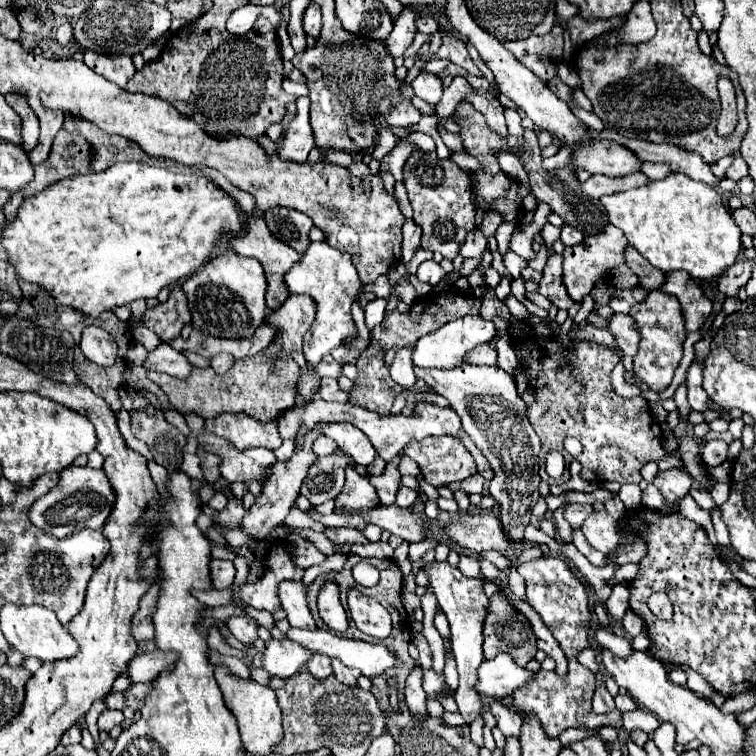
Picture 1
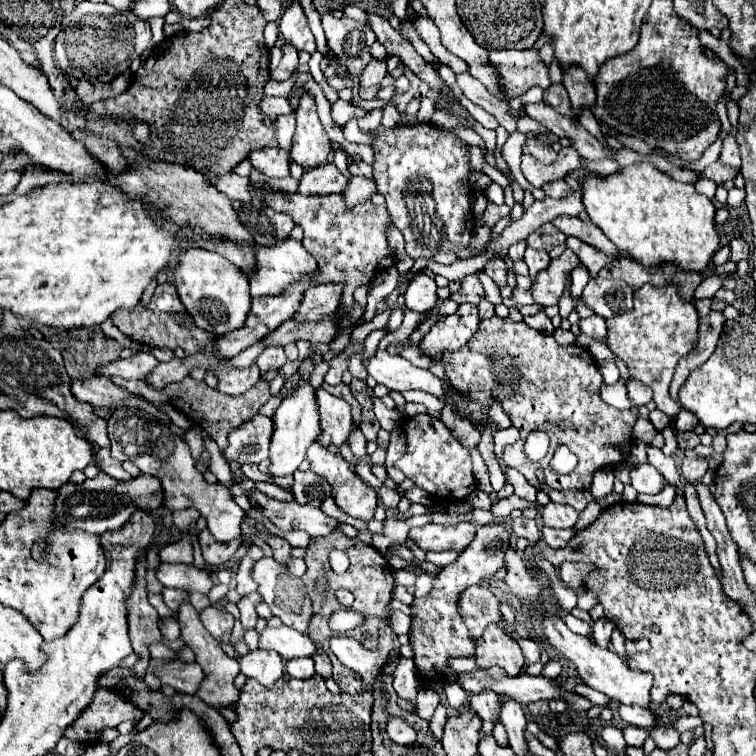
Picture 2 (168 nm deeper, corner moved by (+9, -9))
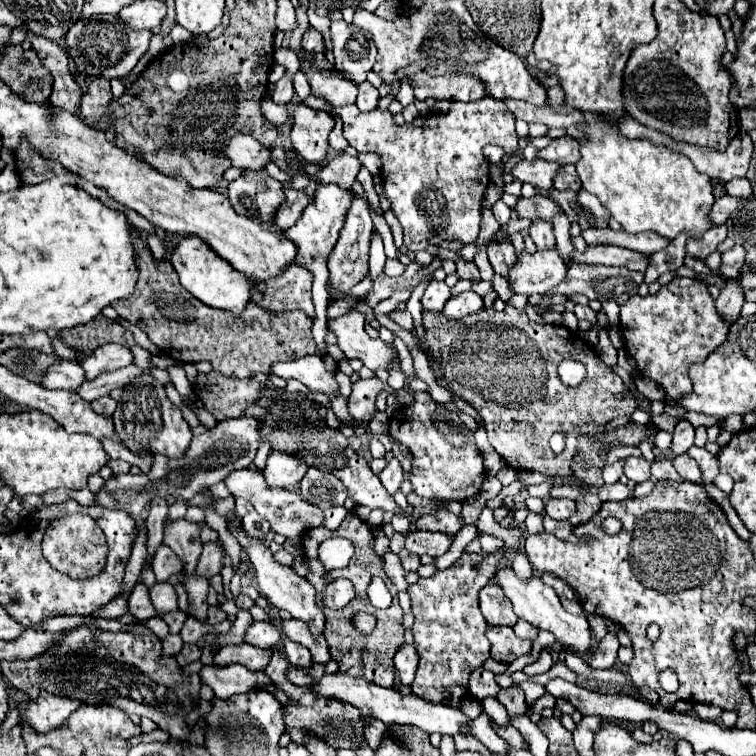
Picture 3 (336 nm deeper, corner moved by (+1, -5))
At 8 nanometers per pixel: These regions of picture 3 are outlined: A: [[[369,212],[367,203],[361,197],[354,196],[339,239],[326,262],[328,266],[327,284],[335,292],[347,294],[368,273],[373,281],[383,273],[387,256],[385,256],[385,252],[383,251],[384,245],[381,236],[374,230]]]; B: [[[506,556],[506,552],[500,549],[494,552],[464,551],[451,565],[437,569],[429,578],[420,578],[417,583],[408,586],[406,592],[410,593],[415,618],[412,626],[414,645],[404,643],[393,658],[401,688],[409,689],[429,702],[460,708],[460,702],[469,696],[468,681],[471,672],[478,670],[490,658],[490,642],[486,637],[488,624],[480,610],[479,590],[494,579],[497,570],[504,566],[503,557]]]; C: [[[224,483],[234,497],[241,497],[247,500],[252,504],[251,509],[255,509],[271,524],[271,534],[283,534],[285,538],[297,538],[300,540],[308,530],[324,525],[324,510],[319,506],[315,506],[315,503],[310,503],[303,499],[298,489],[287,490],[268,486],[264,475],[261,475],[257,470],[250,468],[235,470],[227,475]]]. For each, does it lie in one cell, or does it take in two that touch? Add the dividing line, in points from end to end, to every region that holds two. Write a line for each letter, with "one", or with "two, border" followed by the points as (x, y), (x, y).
A: two, border (374, 231), (371, 234), (368, 251), (368, 272)
B: two, border (414, 645), (418, 659), (413, 680), (407, 688)
C: one

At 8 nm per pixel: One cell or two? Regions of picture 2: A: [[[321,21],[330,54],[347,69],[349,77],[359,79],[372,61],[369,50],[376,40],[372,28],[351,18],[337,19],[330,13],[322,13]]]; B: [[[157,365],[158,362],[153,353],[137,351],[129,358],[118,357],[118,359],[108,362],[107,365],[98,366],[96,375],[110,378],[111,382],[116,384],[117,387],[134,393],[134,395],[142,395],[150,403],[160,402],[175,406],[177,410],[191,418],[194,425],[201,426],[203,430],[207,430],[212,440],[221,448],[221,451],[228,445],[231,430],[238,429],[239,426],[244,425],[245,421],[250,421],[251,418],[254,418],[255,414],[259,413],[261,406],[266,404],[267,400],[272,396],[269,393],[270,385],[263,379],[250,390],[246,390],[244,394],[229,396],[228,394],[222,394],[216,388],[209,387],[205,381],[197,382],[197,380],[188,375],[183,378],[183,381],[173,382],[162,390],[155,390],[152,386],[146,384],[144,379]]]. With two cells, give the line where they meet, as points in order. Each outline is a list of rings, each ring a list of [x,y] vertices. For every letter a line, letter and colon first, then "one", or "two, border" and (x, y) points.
A: one
B: two, border (110, 378), (112, 376), (119, 376), (141, 379), (143, 381)

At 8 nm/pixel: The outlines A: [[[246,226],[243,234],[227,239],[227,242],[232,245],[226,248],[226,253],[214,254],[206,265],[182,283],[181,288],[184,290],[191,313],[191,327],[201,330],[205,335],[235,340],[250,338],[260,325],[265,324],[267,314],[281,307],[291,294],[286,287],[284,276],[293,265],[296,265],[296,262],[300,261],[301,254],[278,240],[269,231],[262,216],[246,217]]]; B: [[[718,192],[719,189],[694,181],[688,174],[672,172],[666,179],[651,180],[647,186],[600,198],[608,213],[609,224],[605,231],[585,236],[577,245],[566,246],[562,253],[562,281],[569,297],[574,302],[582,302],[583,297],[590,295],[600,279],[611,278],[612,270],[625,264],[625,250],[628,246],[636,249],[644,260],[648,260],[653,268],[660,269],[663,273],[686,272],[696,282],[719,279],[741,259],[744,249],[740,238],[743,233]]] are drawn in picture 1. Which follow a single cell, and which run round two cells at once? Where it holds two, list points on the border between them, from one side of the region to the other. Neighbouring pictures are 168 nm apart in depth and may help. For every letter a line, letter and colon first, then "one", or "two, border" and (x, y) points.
A: two, border (229, 248), (242, 255), (255, 258), (261, 265), (266, 280), (265, 304), (270, 310)
B: two, border (609, 224), (614, 224), (623, 233), (629, 245)

